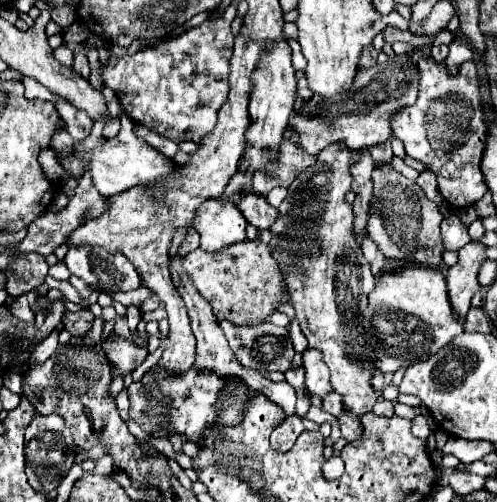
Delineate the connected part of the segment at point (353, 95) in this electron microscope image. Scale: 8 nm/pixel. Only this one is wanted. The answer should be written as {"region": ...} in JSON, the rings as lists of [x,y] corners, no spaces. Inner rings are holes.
{"region":[[[396,55],[384,67],[362,69],[350,93],[342,93],[334,97],[334,101],[326,101],[326,97],[308,99],[304,111],[300,115],[294,115],[288,125],[292,125],[298,131],[298,145],[302,145],[310,155],[318,155],[324,147],[328,147],[334,141],[342,141],[350,149],[386,143],[394,137],[390,127],[392,117],[400,109],[414,105],[414,101],[418,99],[418,81],[418,63],[414,63],[408,55]]]}

